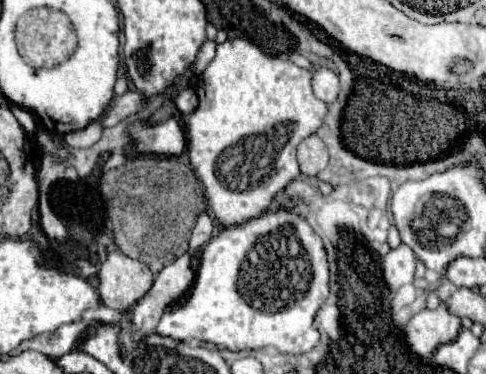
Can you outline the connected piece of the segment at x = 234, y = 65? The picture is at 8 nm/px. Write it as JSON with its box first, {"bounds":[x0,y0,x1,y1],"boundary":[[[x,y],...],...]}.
{"bounds":[186,39,326,227],"boundary":[[[228,39],[218,45],[216,57],[196,87],[198,107],[186,123],[188,157],[204,191],[208,187],[208,203],[218,227],[234,227],[266,213],[276,193],[284,191],[284,187],[300,175],[296,147],[302,139],[316,133],[326,115],[326,103],[312,93],[310,81],[312,73],[294,65],[286,54],[266,55],[246,39]]]}

